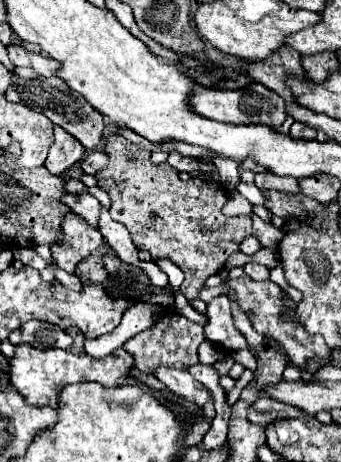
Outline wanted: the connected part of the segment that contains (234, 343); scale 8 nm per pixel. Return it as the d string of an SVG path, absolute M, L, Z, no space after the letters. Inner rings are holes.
M226 294L216 296L206 310L208 324L204 326L204 336L210 342L216 342L216 346L224 350L240 350L248 348L244 334L234 326L232 314L230 314L230 300Z

